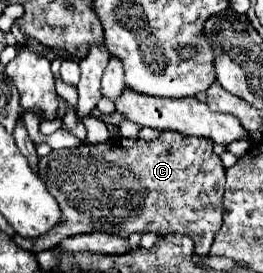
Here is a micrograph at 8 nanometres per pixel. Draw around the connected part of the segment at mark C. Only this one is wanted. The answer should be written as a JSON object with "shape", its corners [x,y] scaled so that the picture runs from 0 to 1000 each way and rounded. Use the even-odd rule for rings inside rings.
{"shape":[[[612,487],[597,509],[582,516],[544,516],[544,509],[475,509],[475,502],[422,502],[399,524],[376,531],[300,531],[285,546],[217,546],[194,553],[171,575],[148,575],[148,604],[141,604],[141,641],[156,648],[156,663],[171,663],[186,707],[202,707],[202,722],[217,722],[217,744],[232,751],[232,780],[247,795],[247,824],[217,824],[217,839],[202,839],[202,853],[171,861],[171,868],[141,868],[125,883],[95,875],[87,912],[110,912],[118,927],[133,919],[163,919],[163,912],[194,912],[209,897],[224,897],[247,868],[262,861],[308,861],[308,853],[338,853],[338,846],[407,846],[430,861],[460,861],[460,868],[490,868],[513,846],[589,846],[605,861],[635,861],[635,853],[688,853],[688,861],[719,861],[719,868],[817,868],[825,839],[840,832],[840,788],[848,788],[848,707],[856,707],[856,612],[833,568],[810,560],[810,516],[779,516],[772,502],[688,502],[688,487]]]}

